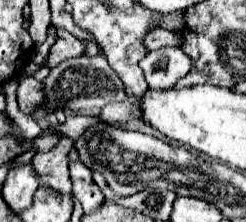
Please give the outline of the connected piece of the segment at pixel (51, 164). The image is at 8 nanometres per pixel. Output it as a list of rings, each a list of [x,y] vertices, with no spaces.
[[[64,137],[54,149],[44,151],[44,153],[36,153],[32,159],[32,165],[36,169],[36,173],[40,175],[40,183],[50,185],[54,191],[58,193],[72,193],[72,179],[68,173],[68,153],[72,151],[74,141]]]

